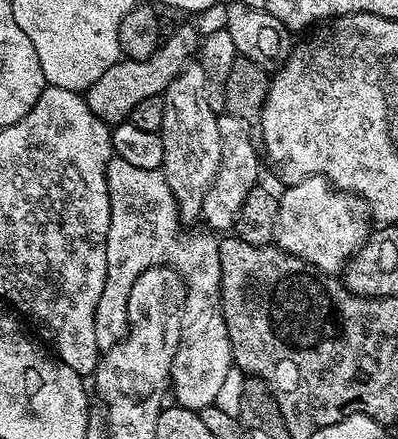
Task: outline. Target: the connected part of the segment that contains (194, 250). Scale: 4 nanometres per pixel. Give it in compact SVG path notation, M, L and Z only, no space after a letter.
M112 158L108 162L108 192L110 193L110 233L106 237L106 285L102 285L102 297L98 297L98 309L94 313L94 337L98 337L101 352L118 345L128 334L128 302L134 281L151 267L166 267L176 263L176 259L204 259L208 243L204 239L180 239L176 235L176 222L180 220L180 210L166 185L160 171L138 169L127 161Z

